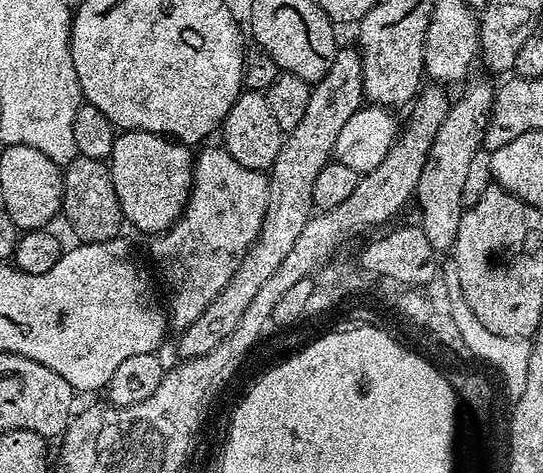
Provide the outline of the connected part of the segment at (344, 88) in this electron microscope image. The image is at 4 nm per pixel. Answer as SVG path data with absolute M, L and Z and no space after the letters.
M338 47L335 62L331 62L331 70L327 70L325 77L316 81L310 87L307 110L303 114L303 119L299 121L299 126L295 126L295 130L291 130L282 139L279 154L267 173L269 177L269 197L267 198L261 229L255 238L255 242L249 247L247 254L243 254L235 274L231 274L231 282L227 282L227 286L223 286L223 290L219 290L219 294L213 299L211 306L207 306L205 312L199 314L199 318L195 318L195 322L191 322L191 326L187 326L180 333L181 341L177 344L177 352L181 360L190 360L196 356L207 354L211 350L215 350L215 346L219 346L219 342L223 342L229 337L235 330L235 326L239 326L239 318L243 318L247 306L251 306L251 302L257 291L262 288L263 282L267 282L267 278L271 278L271 274L275 274L275 270L279 270L283 258L287 258L287 254L291 254L291 246L295 246L299 234L303 234L303 226L307 226L309 217L314 211L315 178L319 178L319 170L323 170L323 166L330 163L335 138L339 138L339 130L343 130L347 118L351 118L351 114L355 114L358 108L362 107L364 94L360 51L356 47Z

